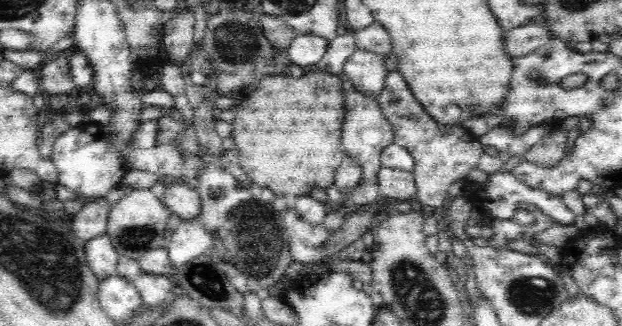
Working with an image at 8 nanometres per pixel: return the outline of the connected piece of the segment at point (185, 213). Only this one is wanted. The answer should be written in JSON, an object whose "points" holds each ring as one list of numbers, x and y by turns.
{"points":[[185,182,164,184,162,199,168,209,181,219,180,222,190,221,199,216,201,210,199,192]]}

